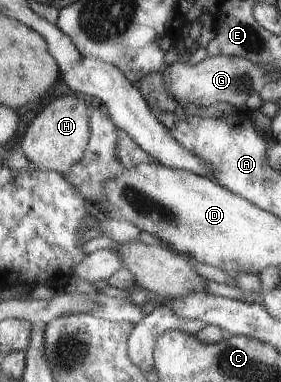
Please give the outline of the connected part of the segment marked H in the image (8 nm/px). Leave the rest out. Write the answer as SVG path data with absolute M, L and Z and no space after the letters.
M77 94L55 99L33 118L25 137L21 139L20 153L29 159L32 167L67 175L88 150L93 108L91 100Z

